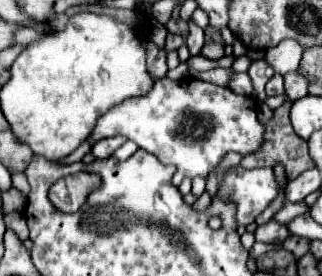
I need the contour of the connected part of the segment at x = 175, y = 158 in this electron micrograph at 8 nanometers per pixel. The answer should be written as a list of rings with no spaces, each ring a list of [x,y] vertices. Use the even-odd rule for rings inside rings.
[[[160,78],[154,82],[150,94],[138,98],[126,98],[118,106],[110,108],[96,124],[90,140],[96,142],[108,136],[126,136],[148,150],[164,164],[176,166],[176,176],[206,178],[222,156],[230,150],[248,154],[248,144],[258,146],[264,138],[264,126],[258,122],[258,104],[252,96],[234,94],[228,88],[190,78],[170,80]]]

